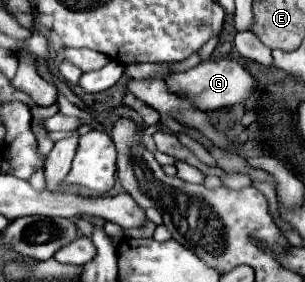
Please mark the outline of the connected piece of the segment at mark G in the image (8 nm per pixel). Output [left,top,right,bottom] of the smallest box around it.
[165,57,255,111]

